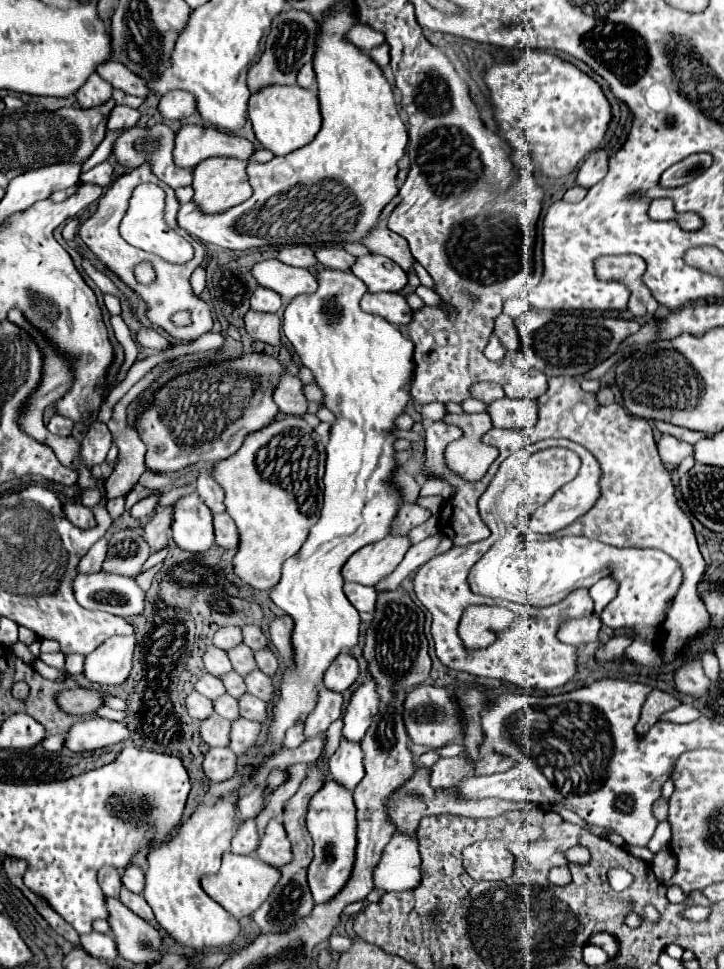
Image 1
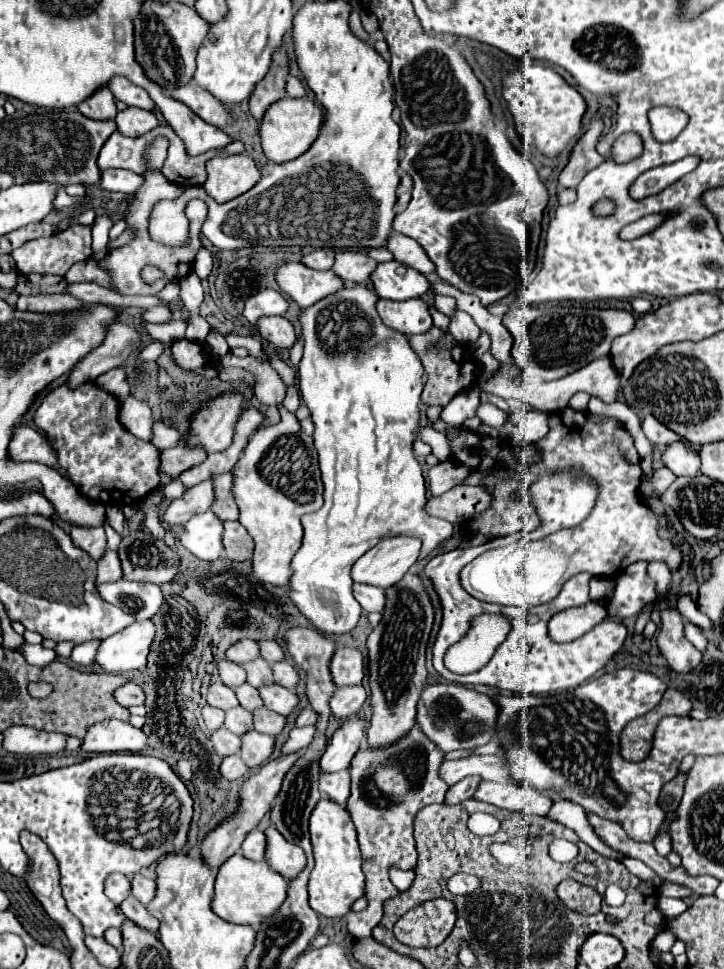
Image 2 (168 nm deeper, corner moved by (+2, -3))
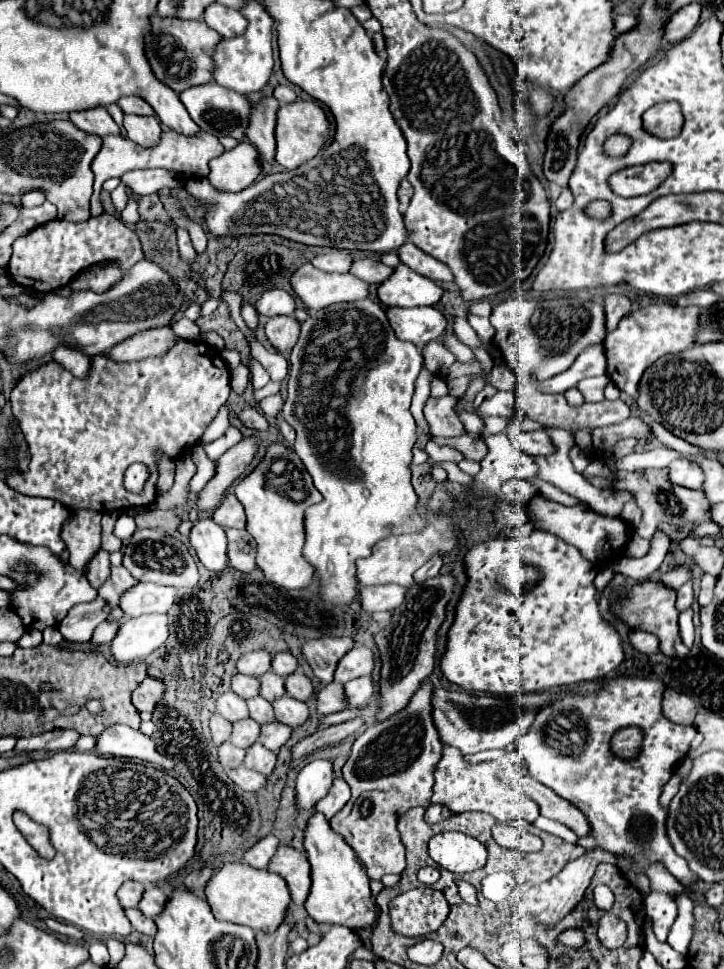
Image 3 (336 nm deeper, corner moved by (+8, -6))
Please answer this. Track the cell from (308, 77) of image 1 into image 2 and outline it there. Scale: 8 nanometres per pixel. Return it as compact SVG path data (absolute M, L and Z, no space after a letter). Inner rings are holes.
M290 76L290 78L288 78L286 92L288 92L290 98L302 98L302 96L306 96L306 88L304 88L302 80L296 78L296 76Z

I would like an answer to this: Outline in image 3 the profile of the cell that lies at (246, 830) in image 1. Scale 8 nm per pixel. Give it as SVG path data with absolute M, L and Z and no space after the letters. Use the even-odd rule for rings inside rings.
M274 835L264 837L262 841L258 841L258 845L254 845L254 849L248 849L244 853L244 863L252 865L256 869L266 869L268 863L270 863L270 859L274 857L278 845L280 845L278 837L274 837Z

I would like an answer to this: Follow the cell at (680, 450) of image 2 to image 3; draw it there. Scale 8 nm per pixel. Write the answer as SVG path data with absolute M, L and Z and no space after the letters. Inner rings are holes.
M688 459L672 461L668 465L668 469L670 469L670 481L674 485L688 487L688 489L702 489L704 471L702 471L702 467L696 461L688 461Z

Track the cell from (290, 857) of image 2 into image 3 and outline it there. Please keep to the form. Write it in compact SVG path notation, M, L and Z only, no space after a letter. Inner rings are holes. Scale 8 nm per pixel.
M280 845L278 853L272 857L268 869L272 873L278 873L280 877L284 877L294 905L304 907L304 901L310 893L310 863L308 863L306 855L292 847Z

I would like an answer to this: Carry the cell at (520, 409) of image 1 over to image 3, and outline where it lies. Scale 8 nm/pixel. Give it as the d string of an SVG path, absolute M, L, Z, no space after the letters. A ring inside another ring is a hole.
M532 431L532 433L522 433L520 437L516 437L512 441L512 445L526 453L526 455L532 455L532 457L546 457L546 455L552 455L556 451L552 439L544 433L544 431Z

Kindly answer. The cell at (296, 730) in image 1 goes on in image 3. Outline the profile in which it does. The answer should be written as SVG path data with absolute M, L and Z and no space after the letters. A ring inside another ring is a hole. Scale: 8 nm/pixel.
M328 683L318 691L318 713L320 715L328 715L328 713L336 713L348 707L346 695L344 695L344 685L342 683Z

